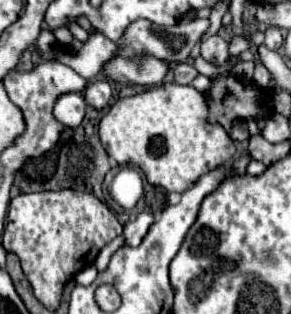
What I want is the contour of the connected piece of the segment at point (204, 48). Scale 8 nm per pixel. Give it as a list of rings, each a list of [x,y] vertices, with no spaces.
[[[214,34],[202,42],[200,54],[206,62],[210,62],[214,66],[222,66],[228,60],[228,42]]]

